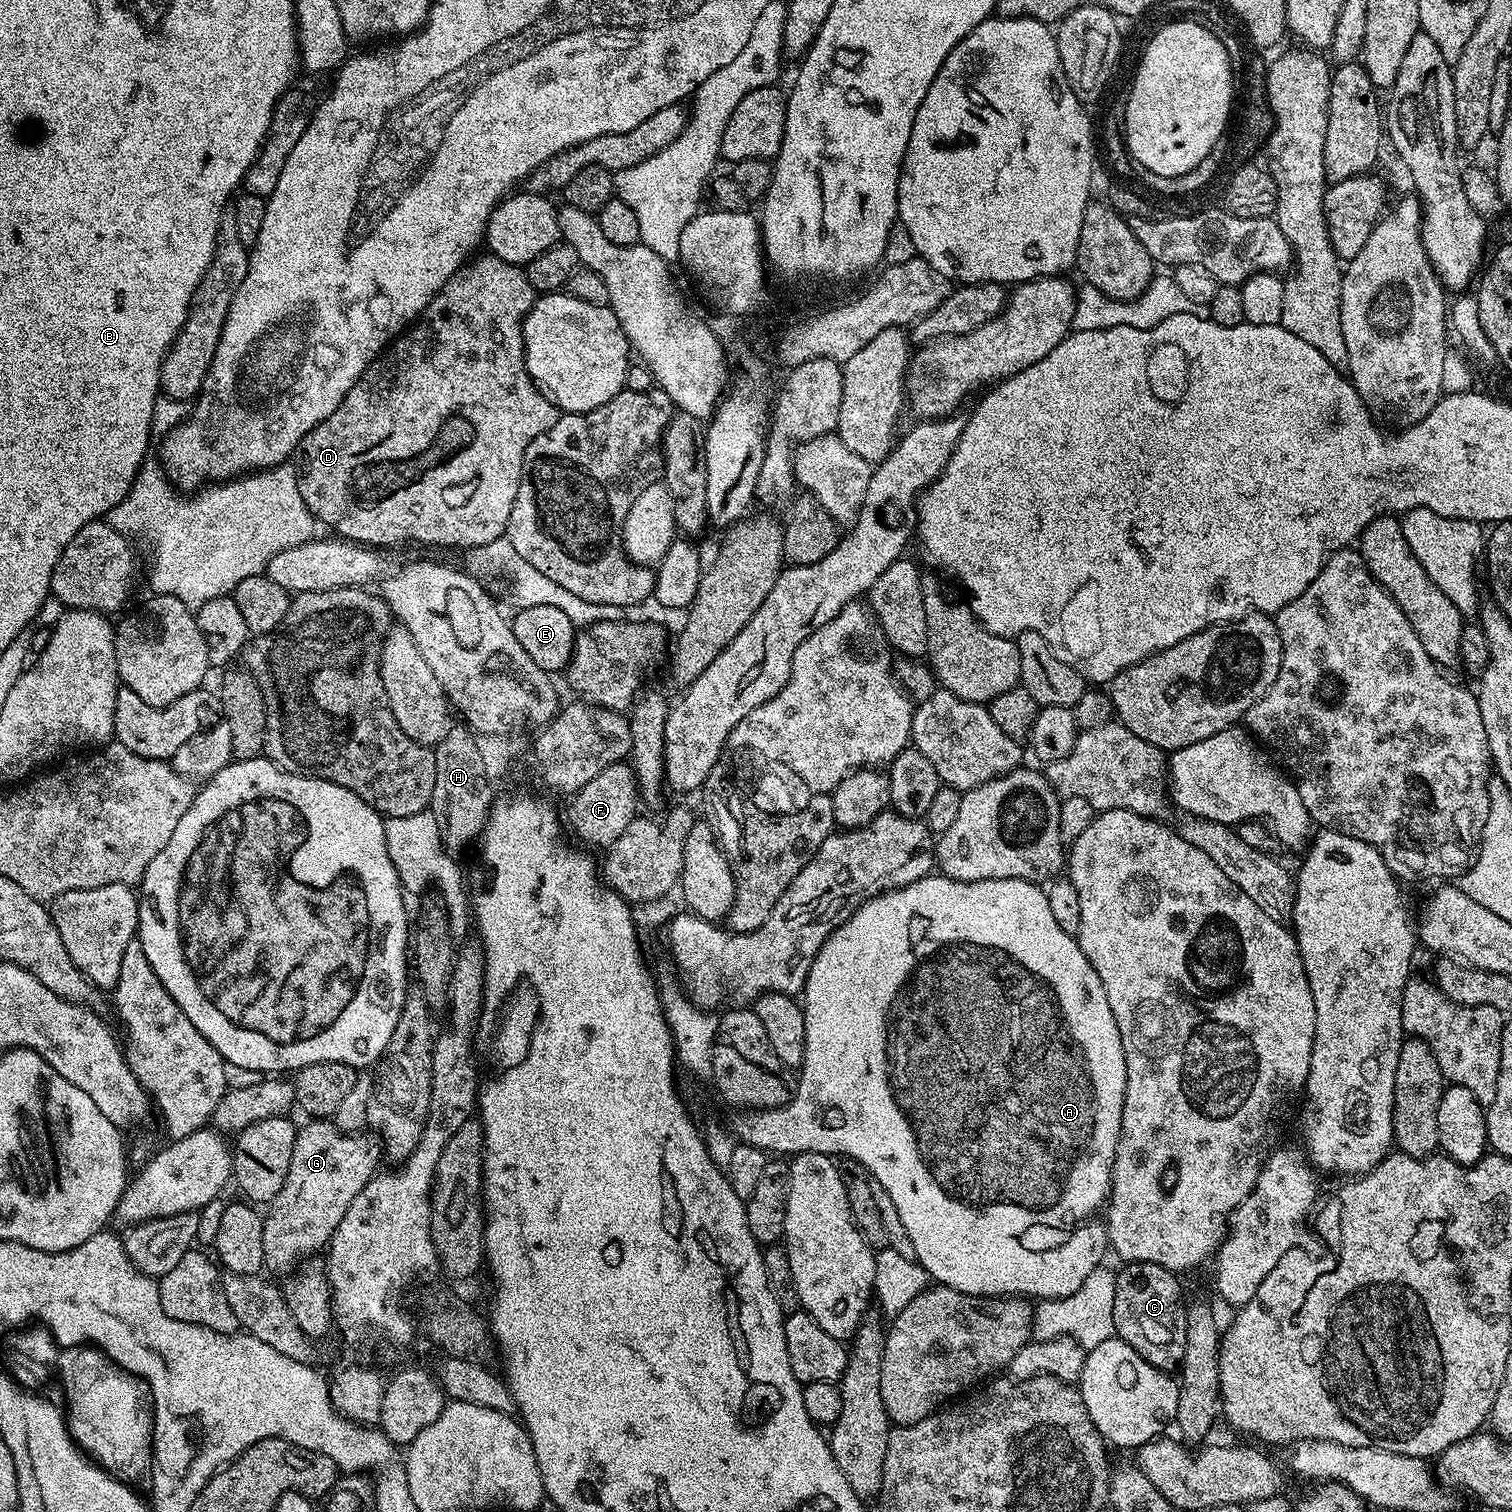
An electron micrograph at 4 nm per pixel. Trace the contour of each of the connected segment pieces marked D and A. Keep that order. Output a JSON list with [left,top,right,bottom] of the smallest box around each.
[[294,254,562,550],[734,874,1126,1301]]

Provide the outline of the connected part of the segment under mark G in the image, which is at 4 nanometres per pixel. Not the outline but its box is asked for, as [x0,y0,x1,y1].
[262,1118,382,1272]

